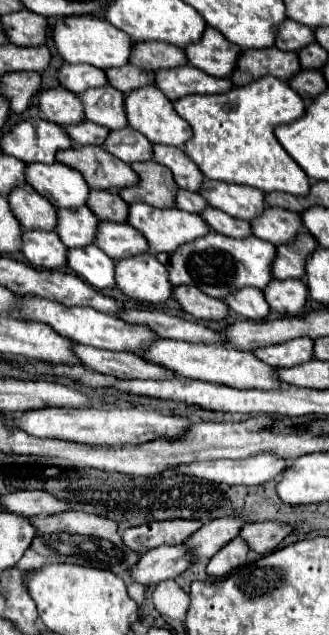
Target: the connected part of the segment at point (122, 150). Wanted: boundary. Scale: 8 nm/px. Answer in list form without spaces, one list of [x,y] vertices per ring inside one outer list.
[[[130,127],[110,131],[104,147],[108,153],[112,153],[114,157],[118,157],[124,163],[152,159],[152,143],[148,139],[144,139],[144,135],[140,135],[140,131],[132,131]]]

